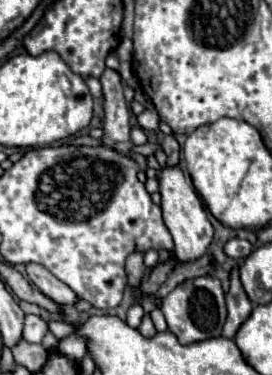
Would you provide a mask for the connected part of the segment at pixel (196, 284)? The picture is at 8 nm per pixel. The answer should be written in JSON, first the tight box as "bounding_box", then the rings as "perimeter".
{"bounding_box":[162,277,226,343],"perimeter":[[[196,277],[176,285],[164,299],[162,299],[162,313],[168,323],[168,331],[172,331],[180,343],[196,343],[212,337],[222,335],[222,327],[226,321],[226,301],[222,285],[216,277]]]}

